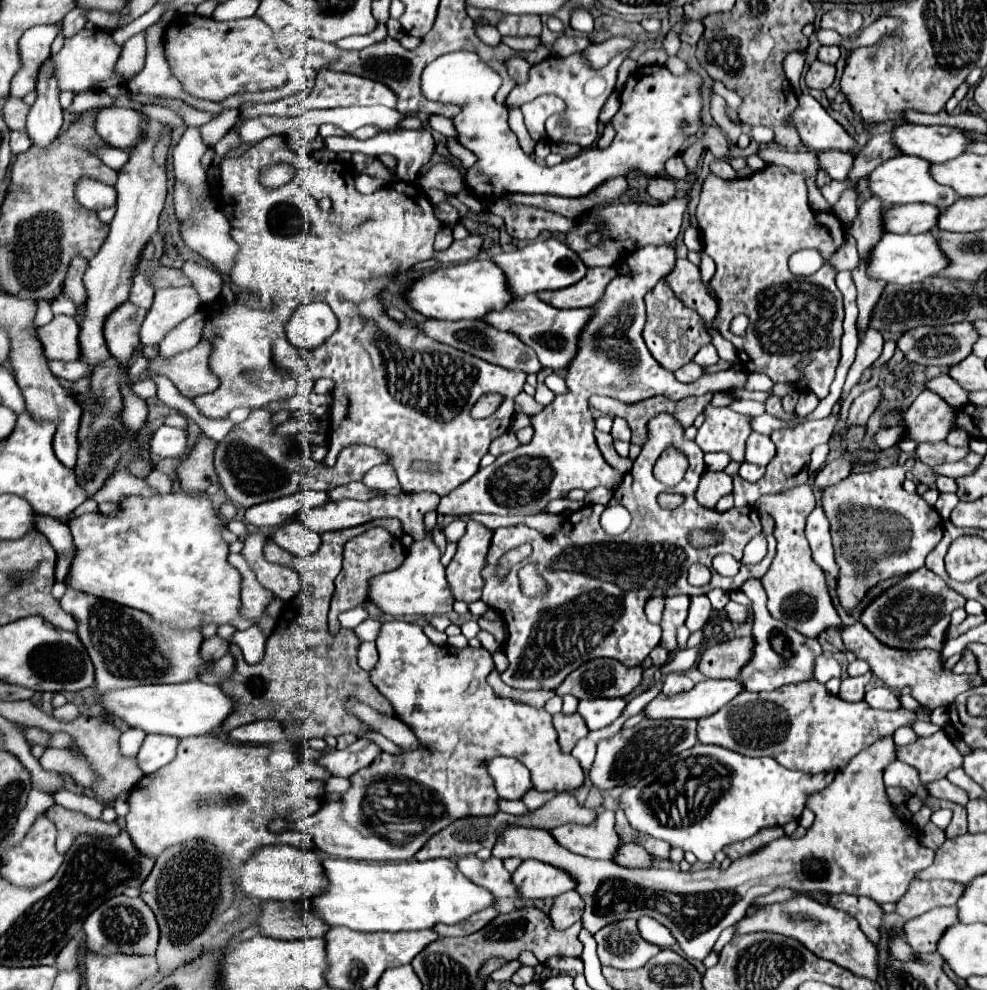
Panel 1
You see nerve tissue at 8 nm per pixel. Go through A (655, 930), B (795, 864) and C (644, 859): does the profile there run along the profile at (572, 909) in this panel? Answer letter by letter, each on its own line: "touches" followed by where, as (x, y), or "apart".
A: apart
B: touches (584, 903)
C: apart

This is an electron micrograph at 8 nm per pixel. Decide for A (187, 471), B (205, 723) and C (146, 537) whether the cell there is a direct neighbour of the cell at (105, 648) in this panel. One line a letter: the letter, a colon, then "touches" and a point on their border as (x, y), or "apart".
A: apart
B: touches (148, 684)
C: touches (128, 606)

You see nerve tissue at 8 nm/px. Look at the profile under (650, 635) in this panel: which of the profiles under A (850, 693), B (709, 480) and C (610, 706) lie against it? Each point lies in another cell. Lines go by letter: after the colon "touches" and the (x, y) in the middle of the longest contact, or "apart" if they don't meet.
A: apart
B: touches (696, 497)
C: apart

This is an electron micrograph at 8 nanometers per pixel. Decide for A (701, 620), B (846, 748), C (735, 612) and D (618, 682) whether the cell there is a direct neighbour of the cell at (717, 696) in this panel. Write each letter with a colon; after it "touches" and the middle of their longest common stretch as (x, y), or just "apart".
A: apart
B: touches (721, 706)
C: apart
D: apart

